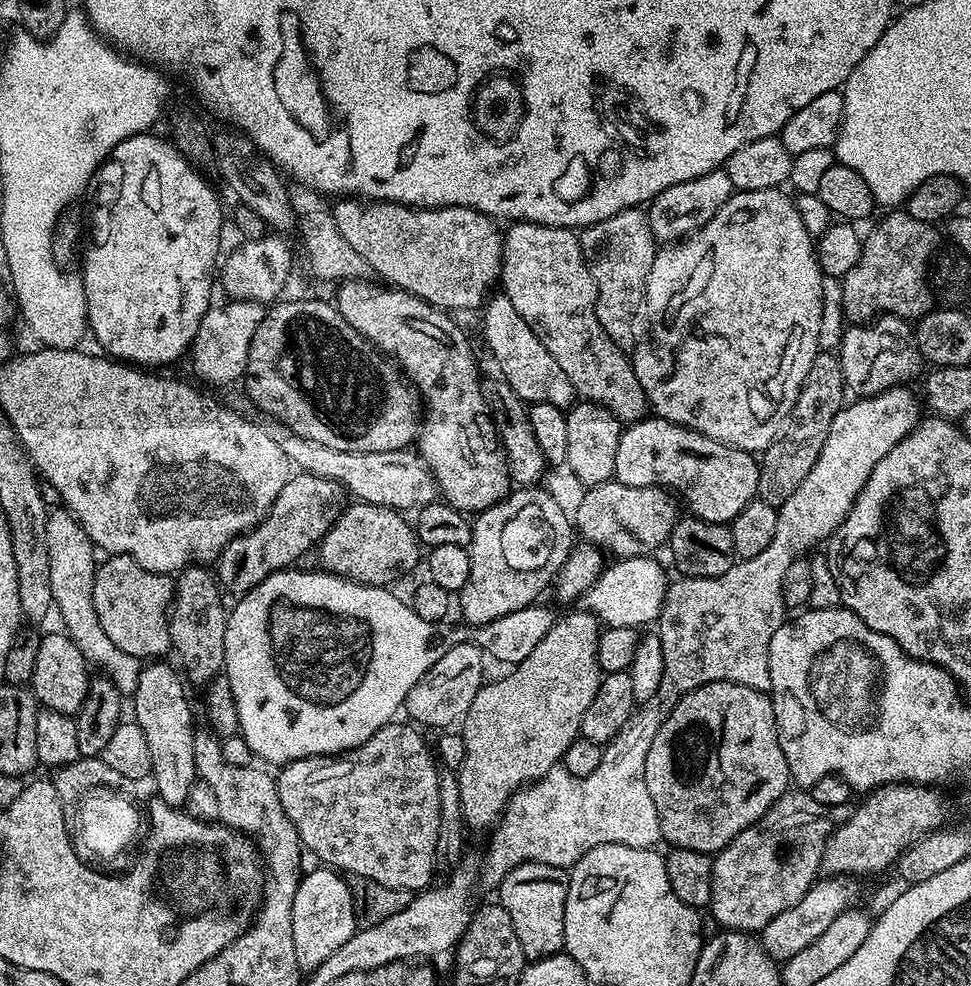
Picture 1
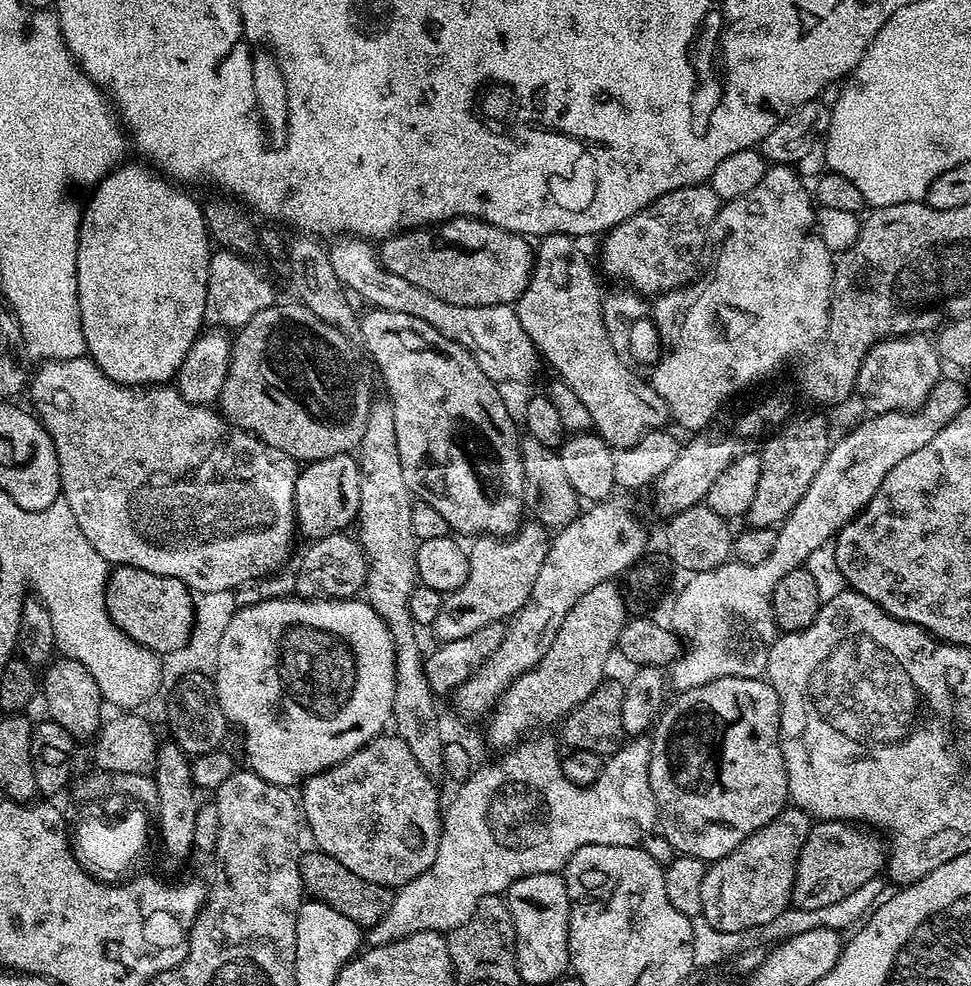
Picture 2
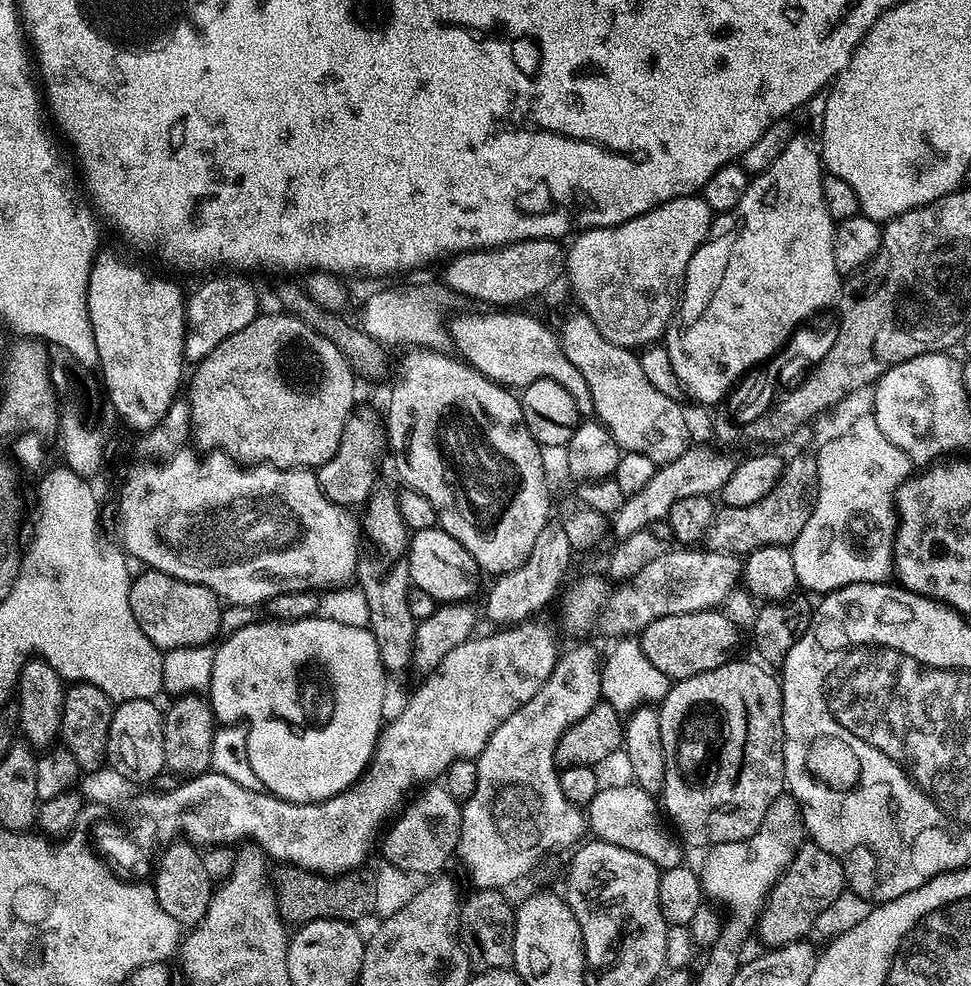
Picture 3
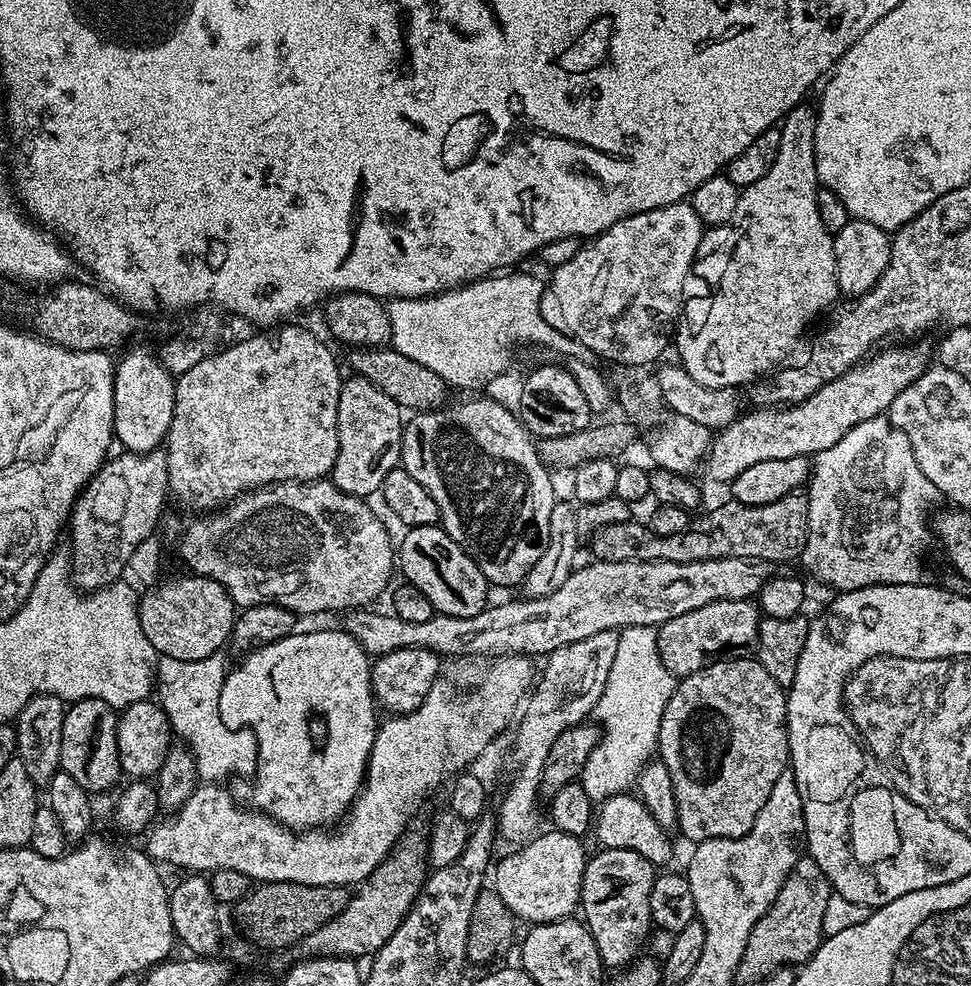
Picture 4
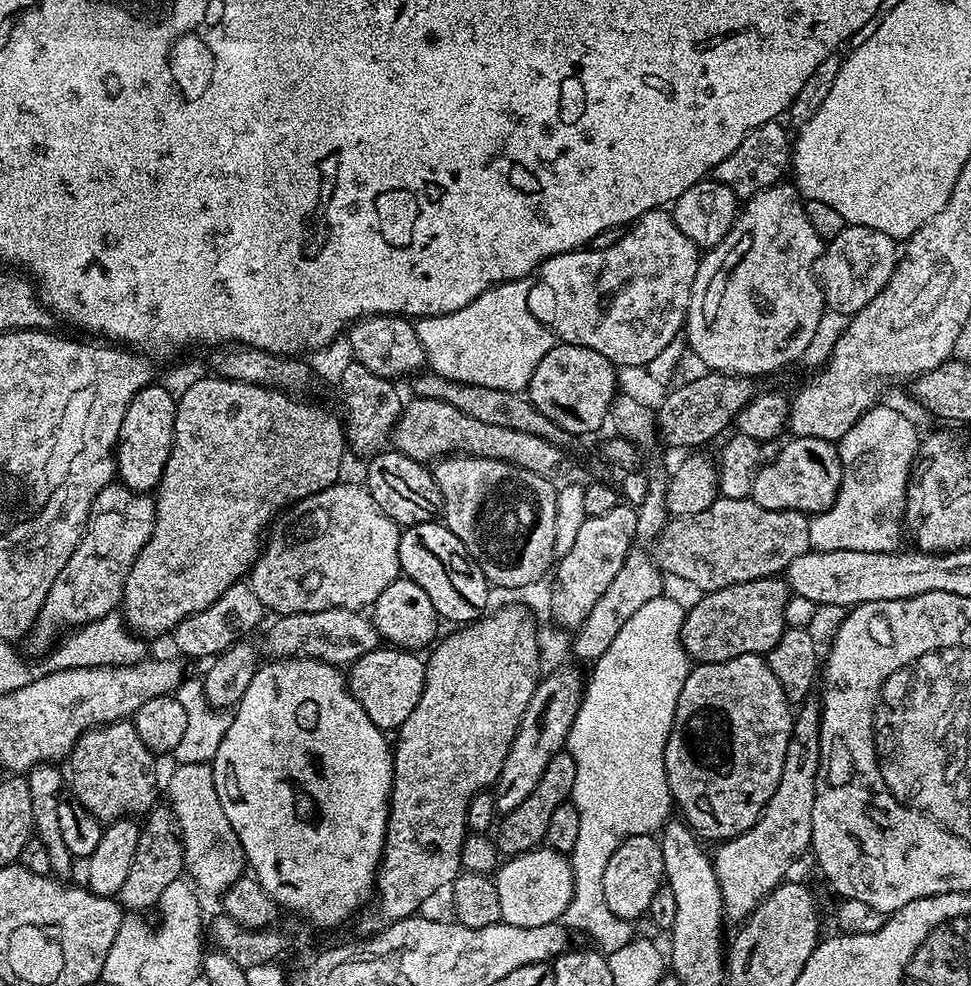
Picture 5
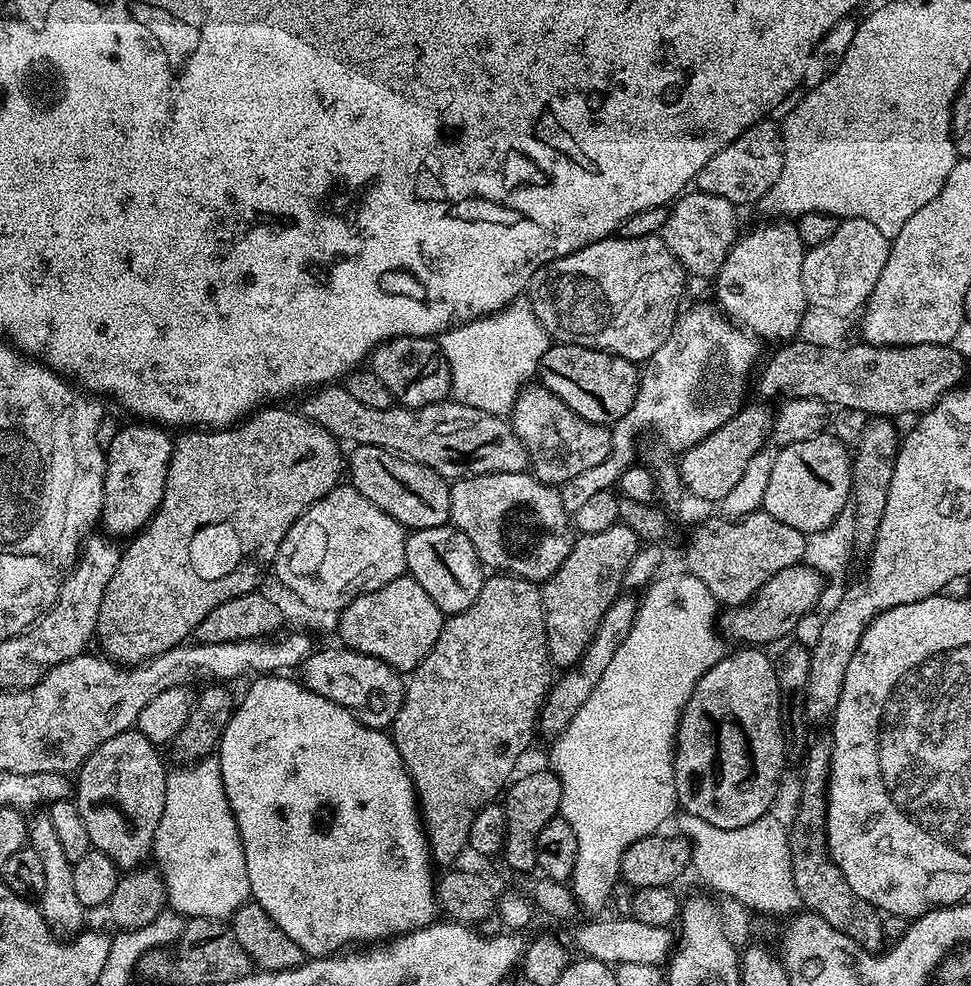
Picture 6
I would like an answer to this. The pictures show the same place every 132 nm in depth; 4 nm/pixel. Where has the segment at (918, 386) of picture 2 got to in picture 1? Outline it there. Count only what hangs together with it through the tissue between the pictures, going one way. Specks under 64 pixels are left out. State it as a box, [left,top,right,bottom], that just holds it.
[838,315,922,397]

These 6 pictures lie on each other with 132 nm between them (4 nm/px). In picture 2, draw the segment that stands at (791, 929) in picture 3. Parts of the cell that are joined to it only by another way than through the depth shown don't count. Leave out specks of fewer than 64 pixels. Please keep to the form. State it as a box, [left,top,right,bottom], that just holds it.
[791,818,886,911]

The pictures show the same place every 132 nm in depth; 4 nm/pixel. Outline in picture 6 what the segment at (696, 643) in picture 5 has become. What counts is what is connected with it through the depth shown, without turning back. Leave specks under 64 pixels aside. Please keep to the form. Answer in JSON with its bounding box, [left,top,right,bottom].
[718,562,825,646]

